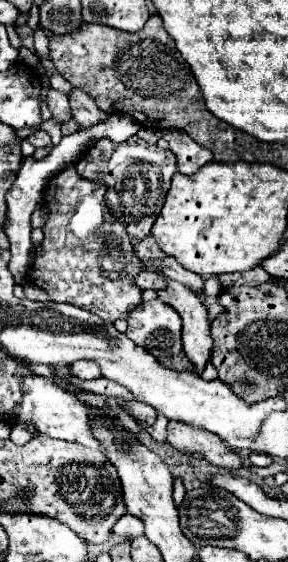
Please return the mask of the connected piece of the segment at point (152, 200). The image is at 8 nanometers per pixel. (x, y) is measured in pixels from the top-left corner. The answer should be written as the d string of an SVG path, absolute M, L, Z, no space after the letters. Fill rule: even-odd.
M132 136L122 144L114 144L108 138L102 138L90 144L86 154L76 162L76 170L86 180L102 182L104 186L108 186L106 206L132 238L142 240L150 236L150 228L162 210L170 180L176 174L176 160L170 150L152 146L138 136Z

